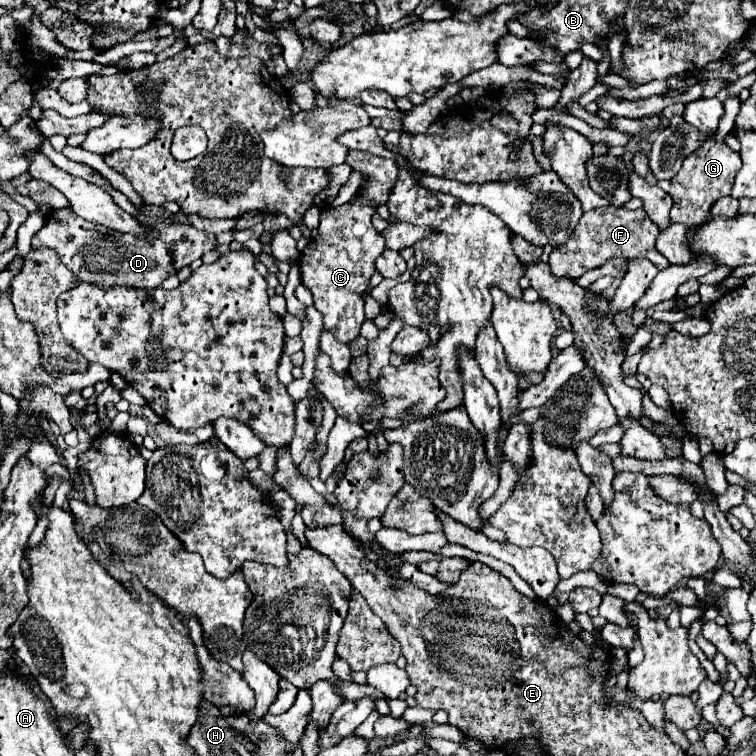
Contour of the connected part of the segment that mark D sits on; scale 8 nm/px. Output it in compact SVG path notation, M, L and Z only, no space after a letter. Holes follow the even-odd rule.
M144 207L140 209L138 221L148 225L148 235L124 235L114 233L112 229L88 223L80 219L72 209L52 211L46 225L34 235L32 247L50 247L54 249L62 263L78 275L80 281L94 283L98 287L108 285L124 285L124 287L138 287L138 289L154 289L160 287L164 279L176 275L182 267L190 265L192 261L200 259L206 251L216 247L216 237L208 231L198 231L190 225L172 223L168 211L162 207ZM104 271L104 273L94 273ZM118 271L118 275L112 275Z

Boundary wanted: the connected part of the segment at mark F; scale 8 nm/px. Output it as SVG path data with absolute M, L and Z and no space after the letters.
M604 207L604 209L592 209L584 213L576 225L576 231L568 237L568 241L550 253L550 271L556 277L564 279L578 279L588 269L604 265L612 257L622 259L636 259L644 257L646 251L654 249L656 237L660 229L648 219L646 211L636 209L616 209L616 207Z

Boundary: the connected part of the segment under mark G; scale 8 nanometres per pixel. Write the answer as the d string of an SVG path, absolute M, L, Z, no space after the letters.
M706 139L706 143L708 145L702 145L700 149L696 149L692 155L688 155L684 159L682 169L672 179L672 187L668 191L674 201L672 211L670 211L672 223L682 223L686 227L694 227L694 225L708 221L708 211L710 211L712 203L724 195L730 195L730 191L732 191L734 177L736 177L738 169L742 167L740 155L734 153L722 141Z

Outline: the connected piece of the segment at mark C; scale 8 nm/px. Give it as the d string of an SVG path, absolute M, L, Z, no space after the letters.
M348 151L346 165L350 165L352 171L360 171L362 175L358 193L344 205L322 209L318 235L308 241L298 257L302 285L310 289L314 307L323 315L324 328L336 333L342 343L356 339L360 325L366 319L362 293L374 275L376 257L386 249L384 237L372 227L370 219L376 213L376 207L388 201L388 193L398 179L398 167L392 159L368 155L366 151Z

